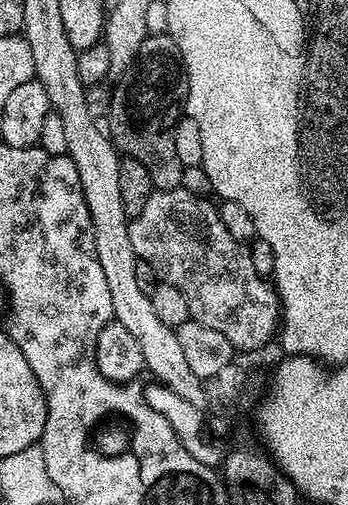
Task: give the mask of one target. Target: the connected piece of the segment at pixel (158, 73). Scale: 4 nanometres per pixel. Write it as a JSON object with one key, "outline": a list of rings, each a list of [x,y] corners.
{"outline":[[[167,32],[149,33],[142,48],[138,48],[138,56],[119,78],[106,125],[112,145],[123,157],[138,160],[138,164],[150,172],[155,189],[181,189],[184,165],[178,160],[175,126],[188,92],[188,73],[184,71],[184,61],[172,35]]]}

